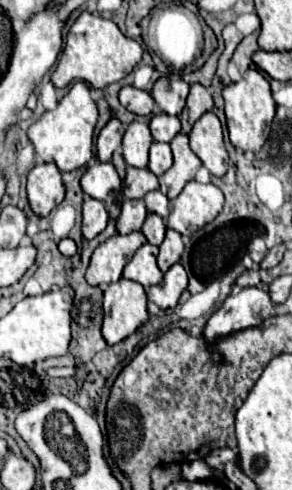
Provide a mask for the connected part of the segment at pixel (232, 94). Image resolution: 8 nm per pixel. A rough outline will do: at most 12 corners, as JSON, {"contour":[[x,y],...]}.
{"contour":[[246,70],[224,88],[230,142],[260,152],[276,102]]}

